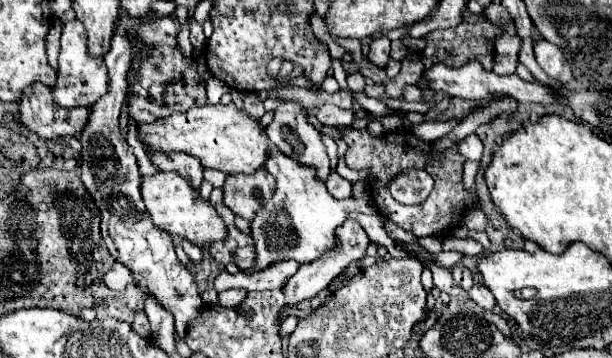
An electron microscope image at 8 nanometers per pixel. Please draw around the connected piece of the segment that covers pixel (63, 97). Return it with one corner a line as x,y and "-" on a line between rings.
72,20
62,28
60,40
60,68
58,68
58,82
54,86
54,100
62,108
74,106
92,106
96,100
108,90
108,72
104,68
104,60
92,60
86,54
86,28
80,20

